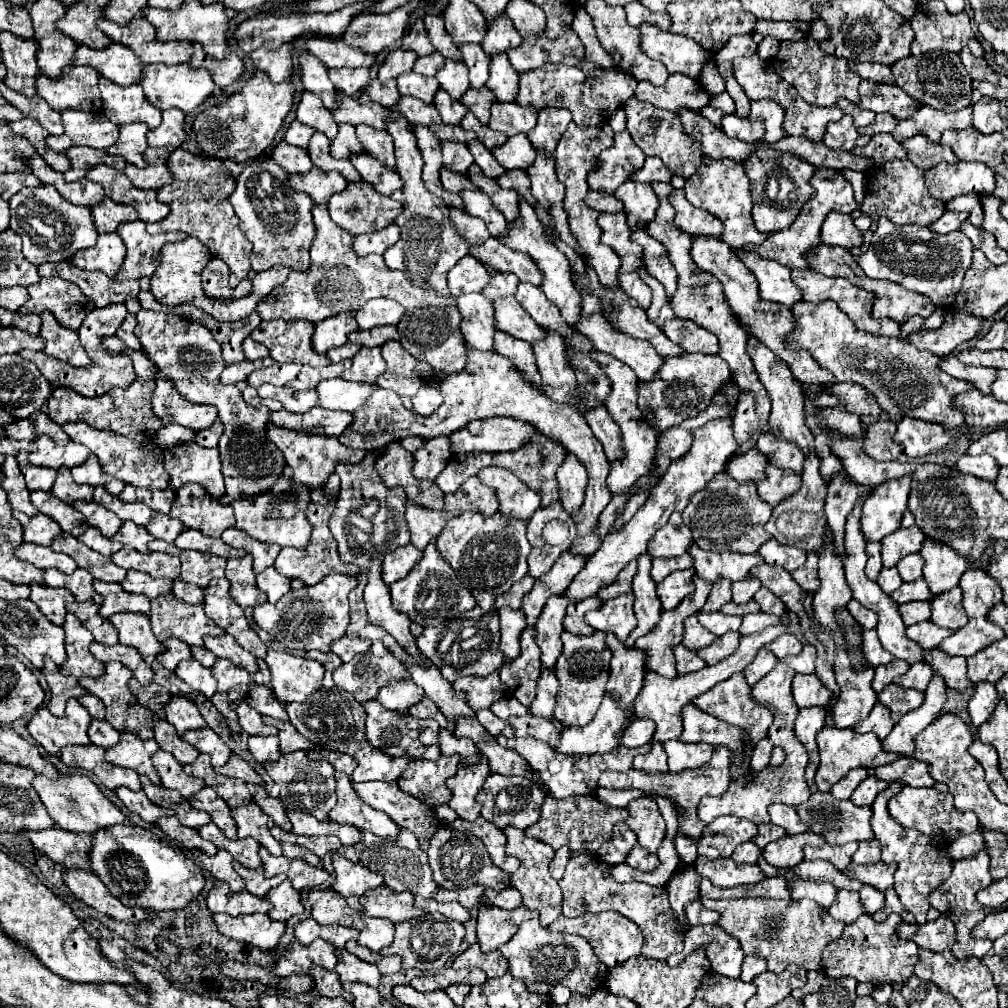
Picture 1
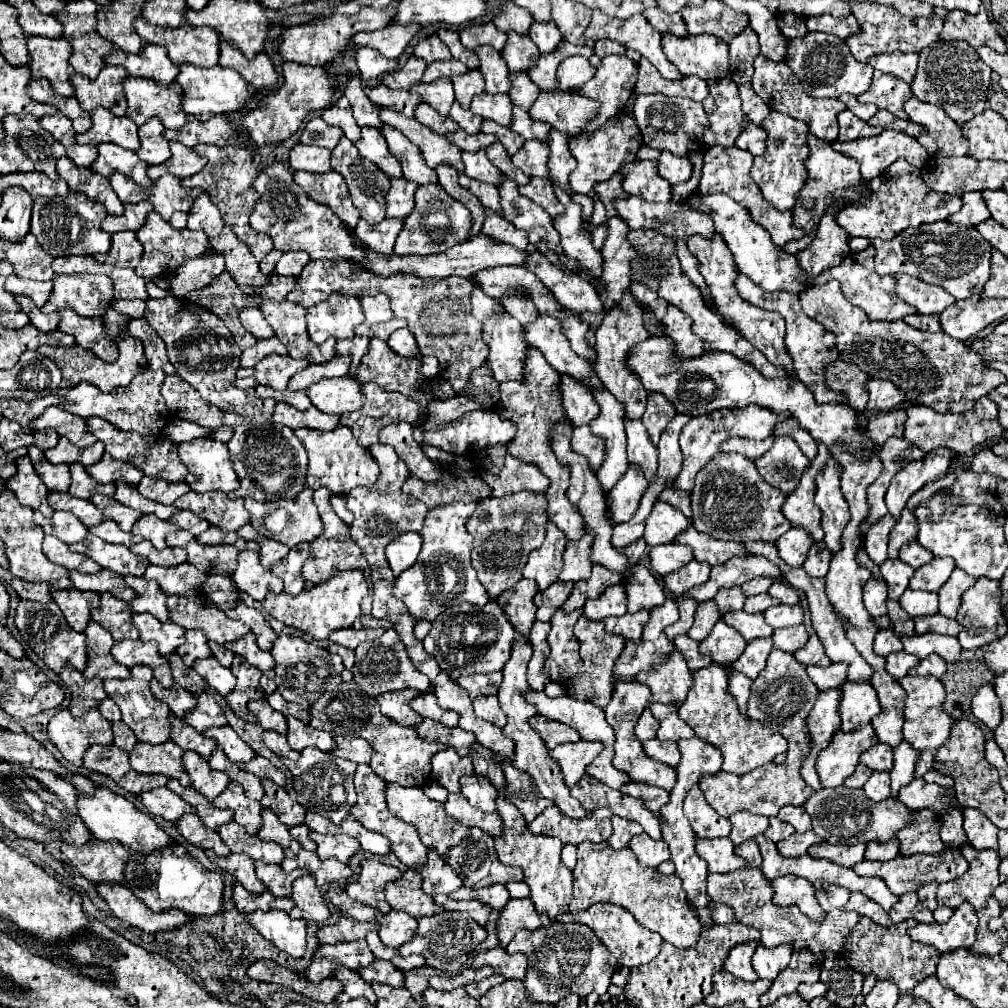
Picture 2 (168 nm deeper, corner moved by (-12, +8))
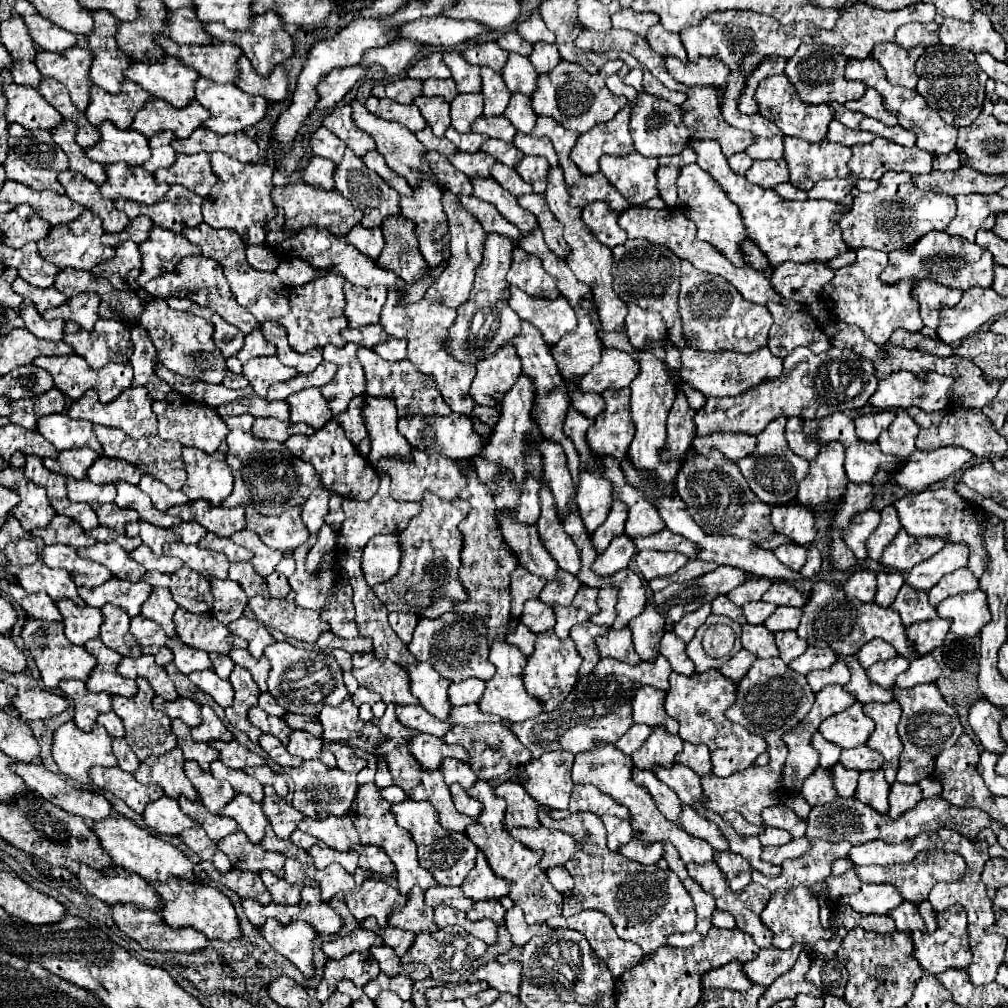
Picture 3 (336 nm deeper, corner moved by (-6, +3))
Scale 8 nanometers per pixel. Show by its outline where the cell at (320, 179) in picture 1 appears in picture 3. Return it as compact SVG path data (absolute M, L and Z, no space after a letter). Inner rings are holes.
M294 183L288 187L274 187L272 189L272 201L276 207L282 207L284 211L284 231L268 231L266 233L266 245L268 247L278 247L282 241L292 237L298 229L308 227L308 225L318 225L328 229L334 235L348 235L354 225L358 225L364 217L362 211L356 211L350 201L346 201L338 191L334 193L322 193L322 189L310 189L306 183Z

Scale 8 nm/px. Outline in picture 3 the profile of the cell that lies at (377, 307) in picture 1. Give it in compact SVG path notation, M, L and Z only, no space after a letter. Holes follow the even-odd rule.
M352 283L344 285L344 315L348 319L348 327L364 327L380 321L380 311L386 303L388 287L356 287Z

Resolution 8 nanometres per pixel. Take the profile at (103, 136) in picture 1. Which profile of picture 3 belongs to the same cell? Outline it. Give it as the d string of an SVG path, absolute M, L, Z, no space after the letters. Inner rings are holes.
M102 123L98 131L100 131L100 143L90 149L84 149L92 161L102 165L112 165L122 161L128 167L142 167L146 159L150 159L148 139L142 137L142 133L134 129L120 131L110 123Z

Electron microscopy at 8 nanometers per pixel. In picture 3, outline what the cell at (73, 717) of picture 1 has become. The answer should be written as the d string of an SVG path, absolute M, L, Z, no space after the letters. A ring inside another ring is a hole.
M74 721L64 723L56 733L54 733L54 745L52 745L52 755L54 761L58 763L60 771L64 775L68 775L70 779L78 781L78 783L90 783L88 771L94 765L102 765L102 767L116 767L116 757L112 753L112 739L108 735L108 731L102 725L94 725L94 729L90 733L80 731Z

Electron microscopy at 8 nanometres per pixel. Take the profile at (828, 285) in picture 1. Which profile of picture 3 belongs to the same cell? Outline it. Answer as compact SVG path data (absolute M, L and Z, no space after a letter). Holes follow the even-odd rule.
M858 249L856 263L842 267L836 271L834 279L822 289L820 301L824 307L838 315L840 321L848 325L856 325L864 331L864 335L876 345L884 345L892 331L906 329L910 333L922 331L922 319L918 311L918 301L912 297L912 289L916 287L916 279L906 279L894 285L880 281L880 273L888 263L888 255L876 249Z

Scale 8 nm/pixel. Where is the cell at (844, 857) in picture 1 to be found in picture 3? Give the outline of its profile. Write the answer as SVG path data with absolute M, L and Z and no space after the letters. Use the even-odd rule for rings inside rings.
M812 839L812 847L794 861L784 861L782 871L778 877L762 875L760 871L752 873L752 881L766 887L770 893L778 889L792 889L792 887L812 887L816 883L822 883L830 875L830 867L836 859L848 857L850 843L830 843L822 839Z

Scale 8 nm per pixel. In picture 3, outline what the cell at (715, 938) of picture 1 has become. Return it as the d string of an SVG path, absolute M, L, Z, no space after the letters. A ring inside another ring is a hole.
M732 961L726 969L712 969L702 975L702 989L730 989L730 991L748 991L752 981L742 973L742 963Z

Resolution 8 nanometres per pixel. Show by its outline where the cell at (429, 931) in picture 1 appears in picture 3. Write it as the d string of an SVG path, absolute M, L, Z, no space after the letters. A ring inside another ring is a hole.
M460 925L438 929L436 933L418 933L412 949L402 957L402 963L424 963L432 971L432 979L440 983L460 983L472 969L474 961L486 953L488 945L470 933L466 933Z

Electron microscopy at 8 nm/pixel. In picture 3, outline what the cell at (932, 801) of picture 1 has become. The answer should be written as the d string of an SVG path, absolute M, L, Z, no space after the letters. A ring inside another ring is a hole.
M894 783L892 789L890 789L890 813L888 817L890 819L898 819L902 813L906 813L908 809L912 809L918 801L920 801L920 795L922 789L918 785L906 785L906 783Z

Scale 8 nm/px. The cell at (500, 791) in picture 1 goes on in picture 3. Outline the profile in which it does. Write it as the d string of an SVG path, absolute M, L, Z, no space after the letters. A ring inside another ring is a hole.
M506 781L494 789L494 795L506 801L504 813L504 829L512 827L540 827L538 821L538 803L516 783Z

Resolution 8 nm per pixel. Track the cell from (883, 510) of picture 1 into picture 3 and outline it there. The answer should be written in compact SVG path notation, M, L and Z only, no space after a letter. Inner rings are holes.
M940 447L934 451L914 451L902 465L902 473L894 477L908 491L924 491L928 485L946 479L972 461L972 453L962 447Z

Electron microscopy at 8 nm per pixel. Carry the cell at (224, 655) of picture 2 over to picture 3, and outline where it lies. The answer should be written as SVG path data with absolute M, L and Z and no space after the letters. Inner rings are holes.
M210 653L210 659L212 659L212 667L216 675L222 679L228 679L234 669L234 661L228 655L220 655L220 653Z

